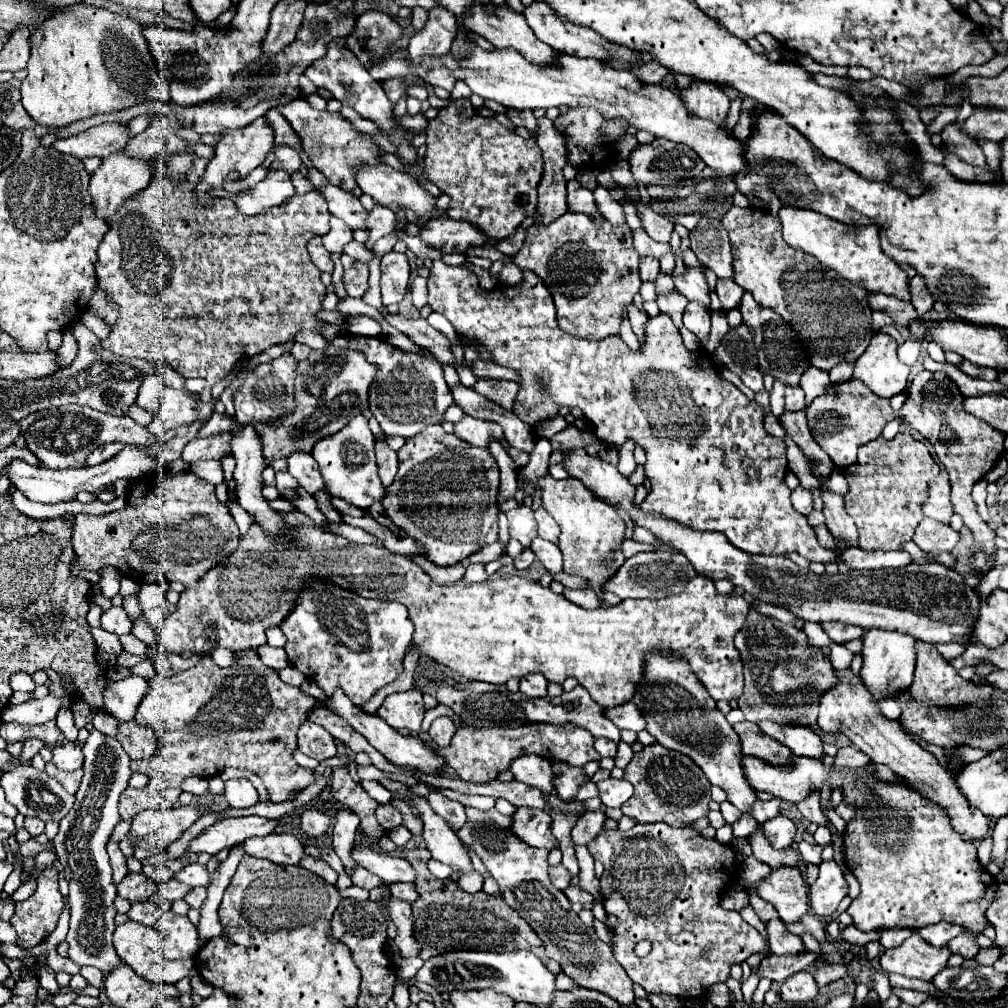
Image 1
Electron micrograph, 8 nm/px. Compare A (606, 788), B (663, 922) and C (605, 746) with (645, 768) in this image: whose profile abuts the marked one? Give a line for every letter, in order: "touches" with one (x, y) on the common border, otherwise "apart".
A: touches (633, 791)
B: touches (674, 826)
C: apart

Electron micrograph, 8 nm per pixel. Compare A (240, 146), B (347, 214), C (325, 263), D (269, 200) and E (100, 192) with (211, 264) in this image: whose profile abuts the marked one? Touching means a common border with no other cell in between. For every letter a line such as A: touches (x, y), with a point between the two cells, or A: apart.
A: touches (196, 188)
B: touches (325, 201)
C: touches (309, 255)
D: touches (263, 209)
E: touches (135, 193)

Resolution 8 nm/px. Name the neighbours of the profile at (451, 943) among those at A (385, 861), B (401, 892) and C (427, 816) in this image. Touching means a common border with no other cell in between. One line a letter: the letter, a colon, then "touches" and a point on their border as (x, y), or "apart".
A: touches (411, 866)
B: touches (416, 892)
C: touches (428, 850)

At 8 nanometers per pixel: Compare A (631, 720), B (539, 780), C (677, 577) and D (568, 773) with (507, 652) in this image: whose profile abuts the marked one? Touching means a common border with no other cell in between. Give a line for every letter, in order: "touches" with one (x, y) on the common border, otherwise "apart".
A: touches (617, 705)
B: apart
C: touches (664, 596)
D: apart

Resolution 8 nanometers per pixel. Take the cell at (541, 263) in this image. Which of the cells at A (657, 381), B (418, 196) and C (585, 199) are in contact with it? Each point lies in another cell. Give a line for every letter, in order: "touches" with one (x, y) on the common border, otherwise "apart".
A: touches (555, 311)
B: apart
C: touches (584, 213)

